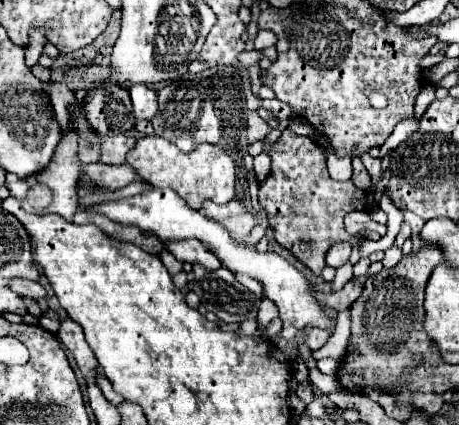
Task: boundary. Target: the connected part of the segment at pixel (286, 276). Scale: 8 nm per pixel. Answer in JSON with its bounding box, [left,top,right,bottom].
[91,188,335,358]

